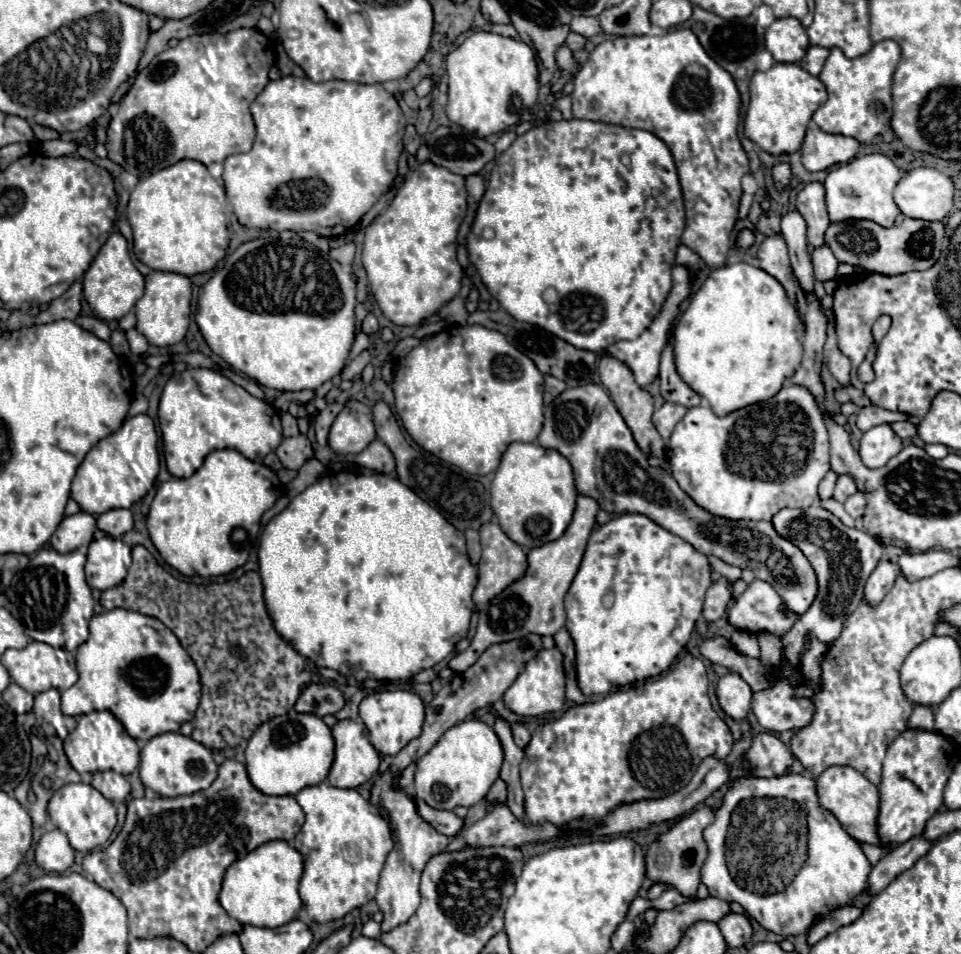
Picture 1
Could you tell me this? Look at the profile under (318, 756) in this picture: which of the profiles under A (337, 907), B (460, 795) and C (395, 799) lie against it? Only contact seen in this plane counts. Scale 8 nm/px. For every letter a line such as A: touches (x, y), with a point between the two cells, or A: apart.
A: touches (310, 786)
B: apart
C: apart

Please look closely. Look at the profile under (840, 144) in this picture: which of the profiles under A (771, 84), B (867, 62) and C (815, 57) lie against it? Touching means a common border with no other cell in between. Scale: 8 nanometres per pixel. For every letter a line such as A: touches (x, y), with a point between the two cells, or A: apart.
A: touches (804, 136)
B: touches (837, 133)
C: apart

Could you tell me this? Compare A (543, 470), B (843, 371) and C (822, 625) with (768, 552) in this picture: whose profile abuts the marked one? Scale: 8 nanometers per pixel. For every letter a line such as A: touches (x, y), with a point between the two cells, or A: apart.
A: touches (565, 458)
B: apart
C: touches (807, 560)

